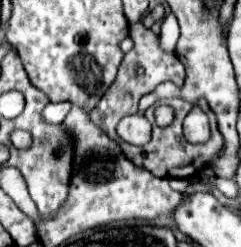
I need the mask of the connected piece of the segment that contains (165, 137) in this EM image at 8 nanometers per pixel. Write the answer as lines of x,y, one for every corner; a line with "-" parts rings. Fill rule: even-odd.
166,99
166,101
156,103
152,109
148,109
148,111
144,113
144,117
148,117
148,121
152,123
152,139
150,139
150,143
146,143
144,147
132,147
132,145
128,145
128,143
122,141
122,151
124,151
124,155
126,155
130,161
134,159
134,155
140,155
140,167
146,169
146,171
150,171
150,173
156,175
156,177
190,179
190,177
192,177
194,173
198,173
202,167
208,167
208,165
218,157
218,153
222,151
224,139
222,139
220,131
216,129
216,117
212,115
208,103
206,103
204,99
200,99
200,107
202,107
202,111
208,115
208,119
210,119
212,139
208,141
208,145
202,145
202,147
188,143
188,141
184,139
184,135
182,135
182,121
184,121
184,117
188,115
190,107
192,107
192,105
186,103
186,101
182,101
182,99
-
160,105
170,105
170,107
174,109
174,121
172,121
168,127
160,127
160,125
154,121
154,111
156,111
156,107
160,107

